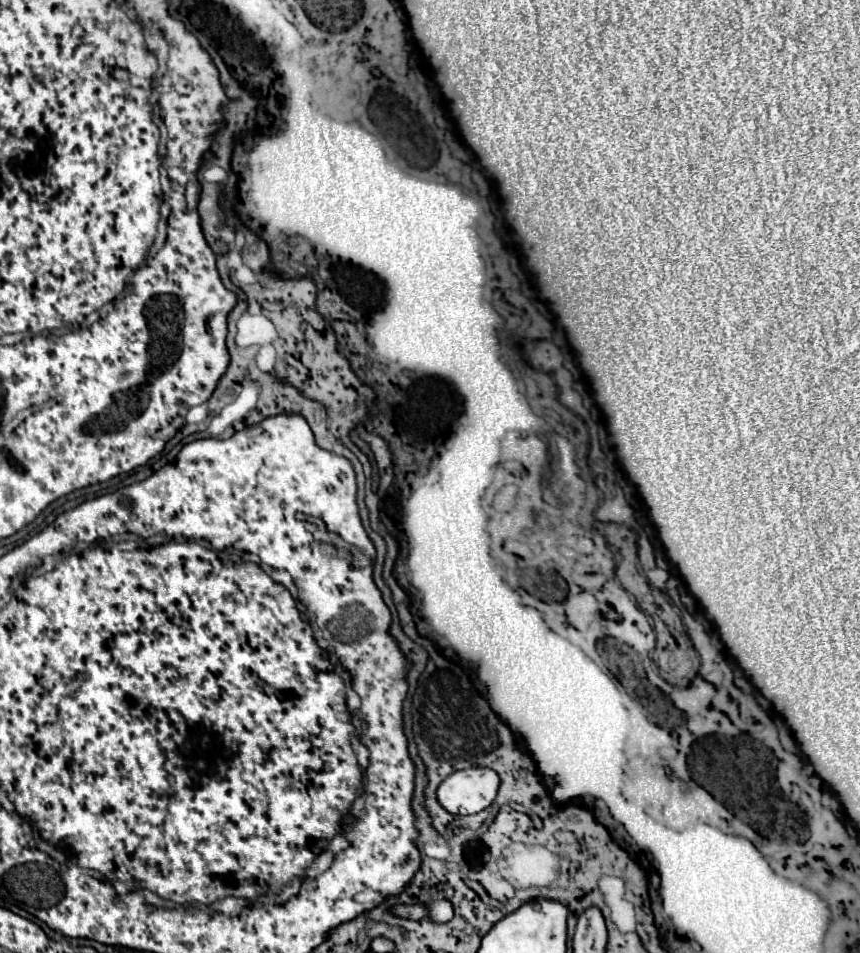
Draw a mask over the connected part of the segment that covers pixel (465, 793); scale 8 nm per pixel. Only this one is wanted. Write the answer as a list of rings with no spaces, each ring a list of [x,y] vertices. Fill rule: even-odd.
[[[487,767],[451,773],[437,787],[437,801],[451,815],[473,815],[487,809],[499,789],[499,775]]]

